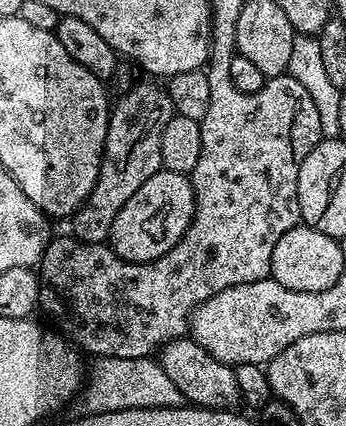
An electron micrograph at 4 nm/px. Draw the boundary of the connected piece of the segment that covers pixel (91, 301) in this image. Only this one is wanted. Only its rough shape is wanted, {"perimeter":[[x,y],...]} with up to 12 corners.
{"perimeter":[[299,79],[211,103],[183,239],[109,265],[66,235],[40,308],[86,354],[153,357],[266,280],[323,140]]}

